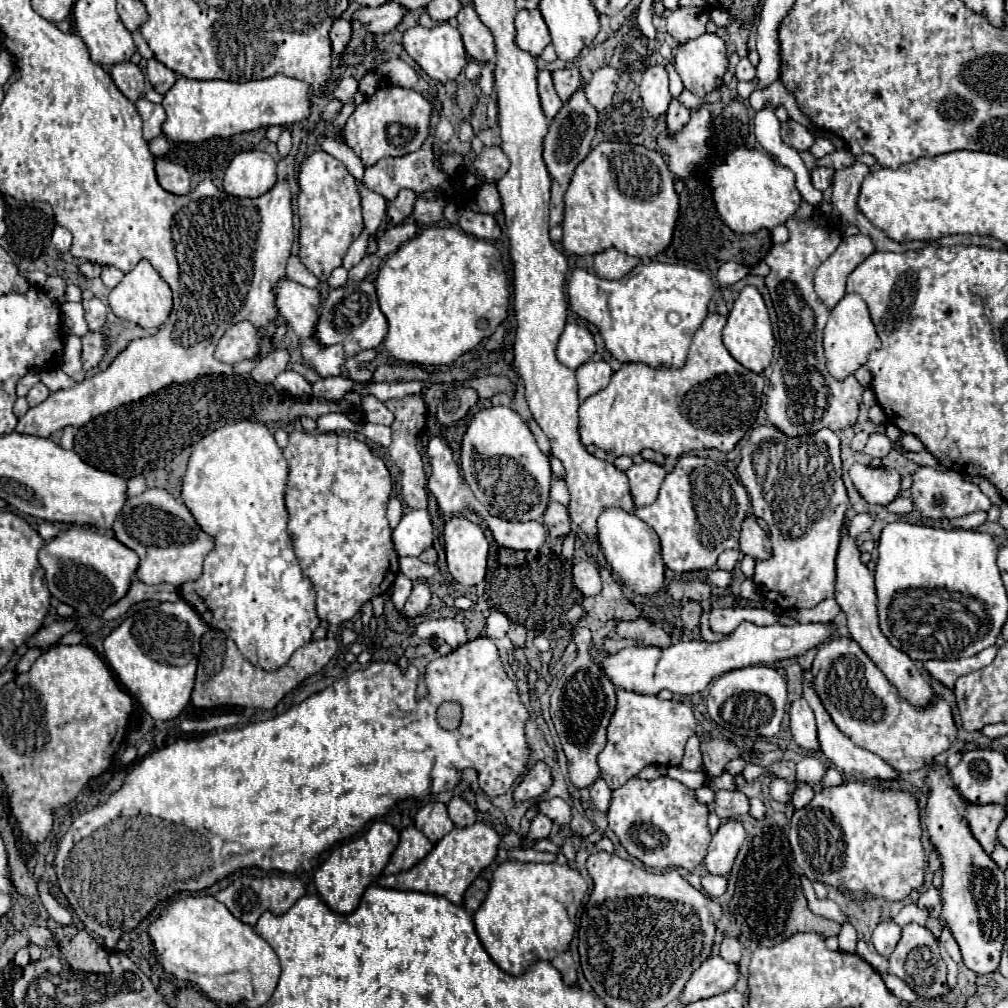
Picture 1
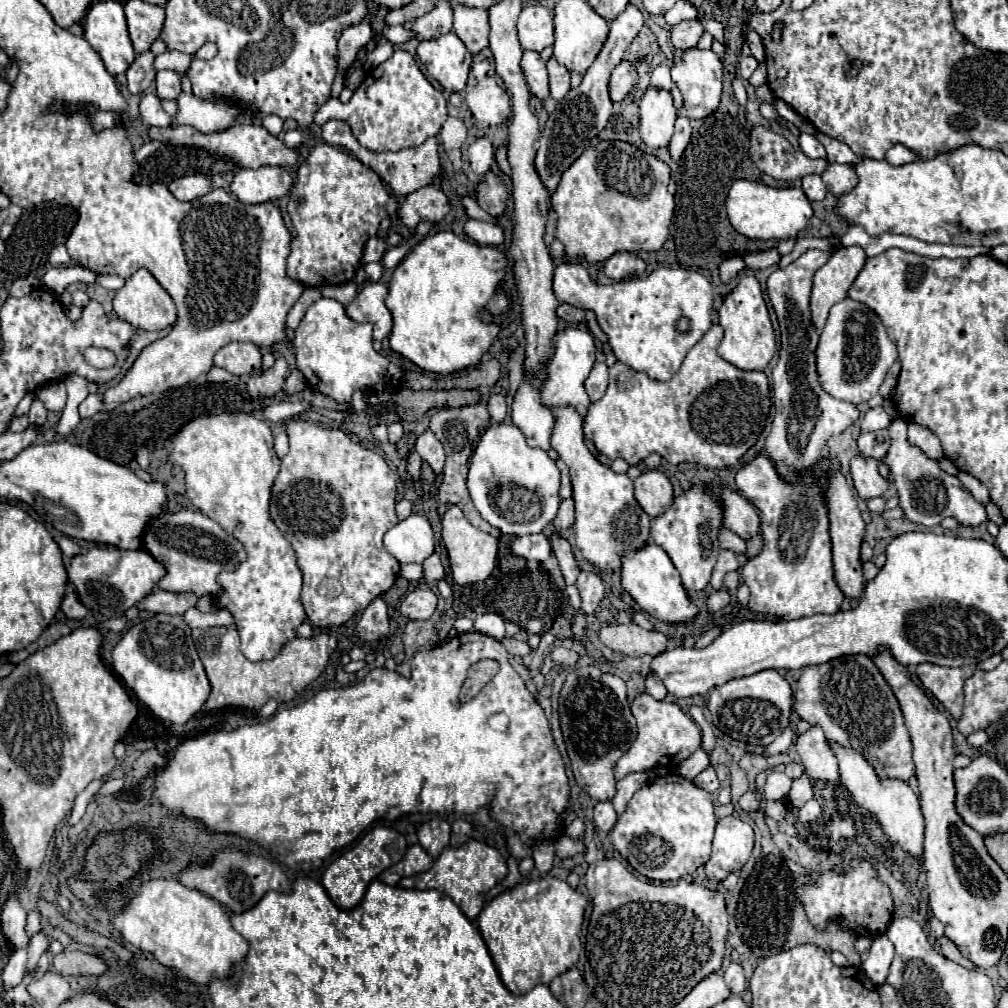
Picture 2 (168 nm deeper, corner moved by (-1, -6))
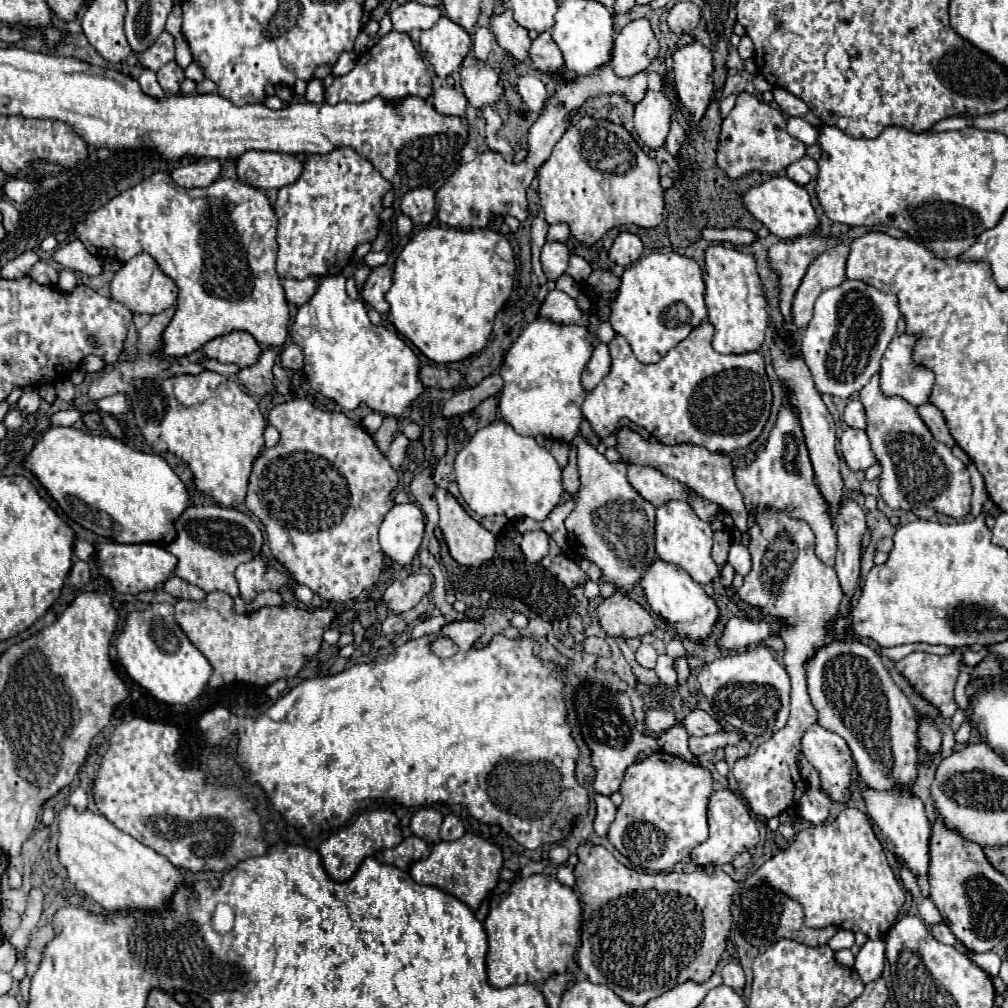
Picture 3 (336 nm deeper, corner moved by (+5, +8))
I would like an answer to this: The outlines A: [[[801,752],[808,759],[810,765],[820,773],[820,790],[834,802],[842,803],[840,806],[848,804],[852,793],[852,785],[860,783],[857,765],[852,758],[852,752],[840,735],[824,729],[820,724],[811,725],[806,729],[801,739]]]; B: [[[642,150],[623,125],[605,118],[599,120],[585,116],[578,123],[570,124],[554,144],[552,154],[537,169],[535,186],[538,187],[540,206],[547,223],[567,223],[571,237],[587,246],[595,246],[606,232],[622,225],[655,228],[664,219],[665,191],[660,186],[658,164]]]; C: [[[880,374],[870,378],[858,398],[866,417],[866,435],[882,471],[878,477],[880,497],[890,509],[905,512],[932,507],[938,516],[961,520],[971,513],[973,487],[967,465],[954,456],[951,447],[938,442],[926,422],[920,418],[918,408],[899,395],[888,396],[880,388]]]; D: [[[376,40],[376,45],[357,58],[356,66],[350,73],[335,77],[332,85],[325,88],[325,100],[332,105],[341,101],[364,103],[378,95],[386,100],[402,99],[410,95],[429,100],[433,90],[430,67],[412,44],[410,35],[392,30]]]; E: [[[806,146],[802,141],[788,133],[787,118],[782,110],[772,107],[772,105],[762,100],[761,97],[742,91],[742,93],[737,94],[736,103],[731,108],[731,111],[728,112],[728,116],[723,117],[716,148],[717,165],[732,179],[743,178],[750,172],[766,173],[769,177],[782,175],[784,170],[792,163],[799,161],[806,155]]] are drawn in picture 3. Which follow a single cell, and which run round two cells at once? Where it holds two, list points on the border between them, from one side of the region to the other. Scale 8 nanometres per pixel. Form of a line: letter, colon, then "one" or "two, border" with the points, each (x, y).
A: one
B: one
C: one
D: one
E: one

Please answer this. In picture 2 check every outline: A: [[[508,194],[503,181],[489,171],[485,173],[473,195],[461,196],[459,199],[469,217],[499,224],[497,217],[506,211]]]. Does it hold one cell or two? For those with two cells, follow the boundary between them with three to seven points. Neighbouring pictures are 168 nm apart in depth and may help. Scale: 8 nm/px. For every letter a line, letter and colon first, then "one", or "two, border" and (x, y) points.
A: two, border (473, 194), (477, 204), (496, 218)

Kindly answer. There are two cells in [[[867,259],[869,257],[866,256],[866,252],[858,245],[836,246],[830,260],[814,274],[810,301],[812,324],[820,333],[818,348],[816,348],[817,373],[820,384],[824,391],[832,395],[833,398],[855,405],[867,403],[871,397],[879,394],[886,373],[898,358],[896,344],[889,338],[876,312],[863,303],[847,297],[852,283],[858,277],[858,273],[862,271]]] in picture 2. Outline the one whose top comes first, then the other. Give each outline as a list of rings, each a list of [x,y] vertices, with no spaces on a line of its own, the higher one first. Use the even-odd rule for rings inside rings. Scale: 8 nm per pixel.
[[[858,245],[836,246],[830,260],[814,274],[810,311],[812,324],[819,333],[826,326],[833,305],[847,297],[867,259],[866,252]]]
[[[850,297],[833,305],[829,311],[826,326],[820,332],[818,348],[816,348],[817,373],[824,391],[833,398],[855,405],[867,403],[871,397],[879,394],[886,373],[892,368],[897,358],[896,344],[889,338],[876,312]]]

